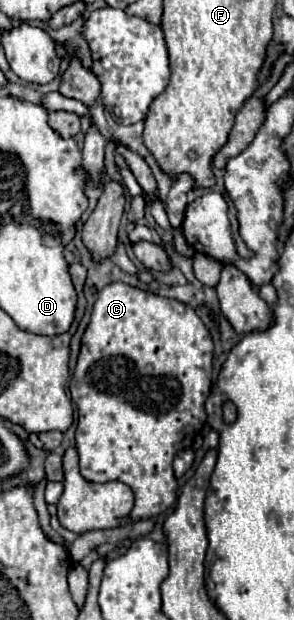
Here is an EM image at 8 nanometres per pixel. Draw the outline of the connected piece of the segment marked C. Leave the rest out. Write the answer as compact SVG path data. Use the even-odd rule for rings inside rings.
M109 283L95 299L69 385L71 399L79 411L75 447L81 459L81 475L87 481L121 481L133 489L133 521L155 517L167 511L177 499L177 481L171 463L175 453L193 441L207 419L205 399L211 391L211 351L211 335L189 305L125 283Z

